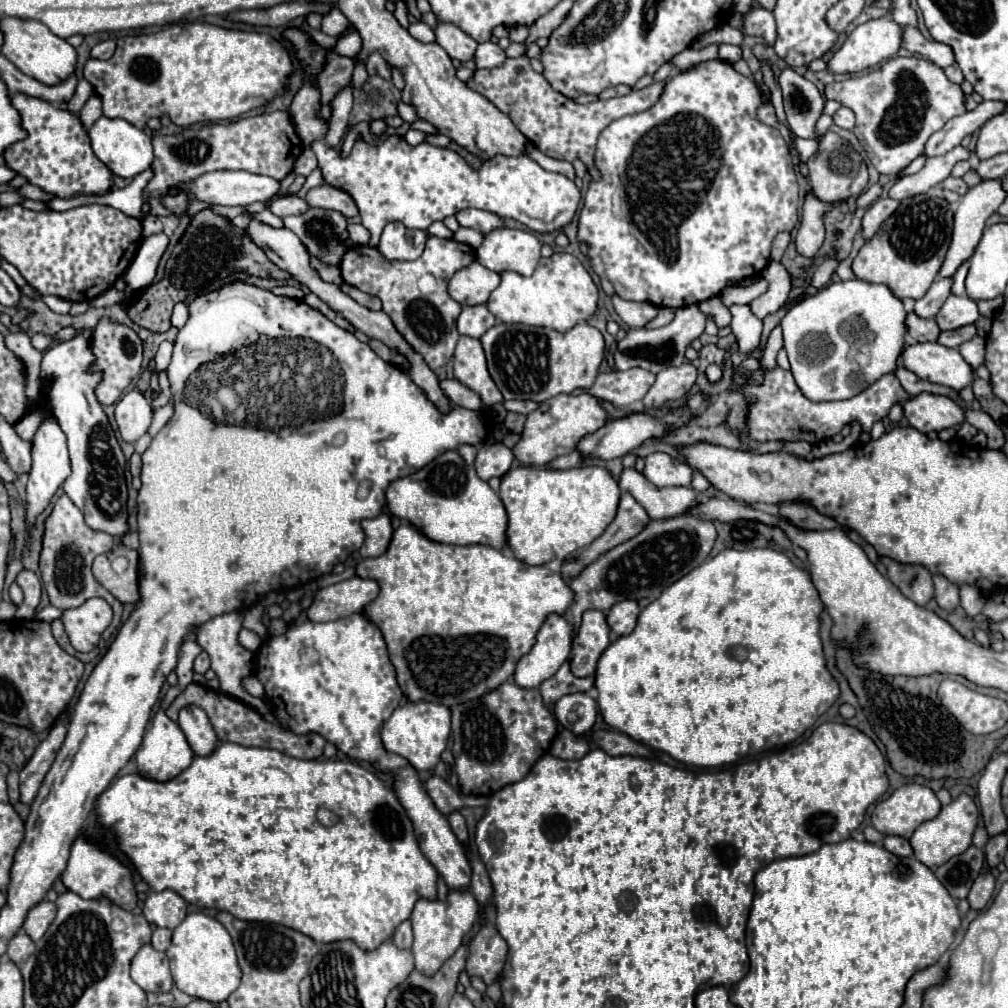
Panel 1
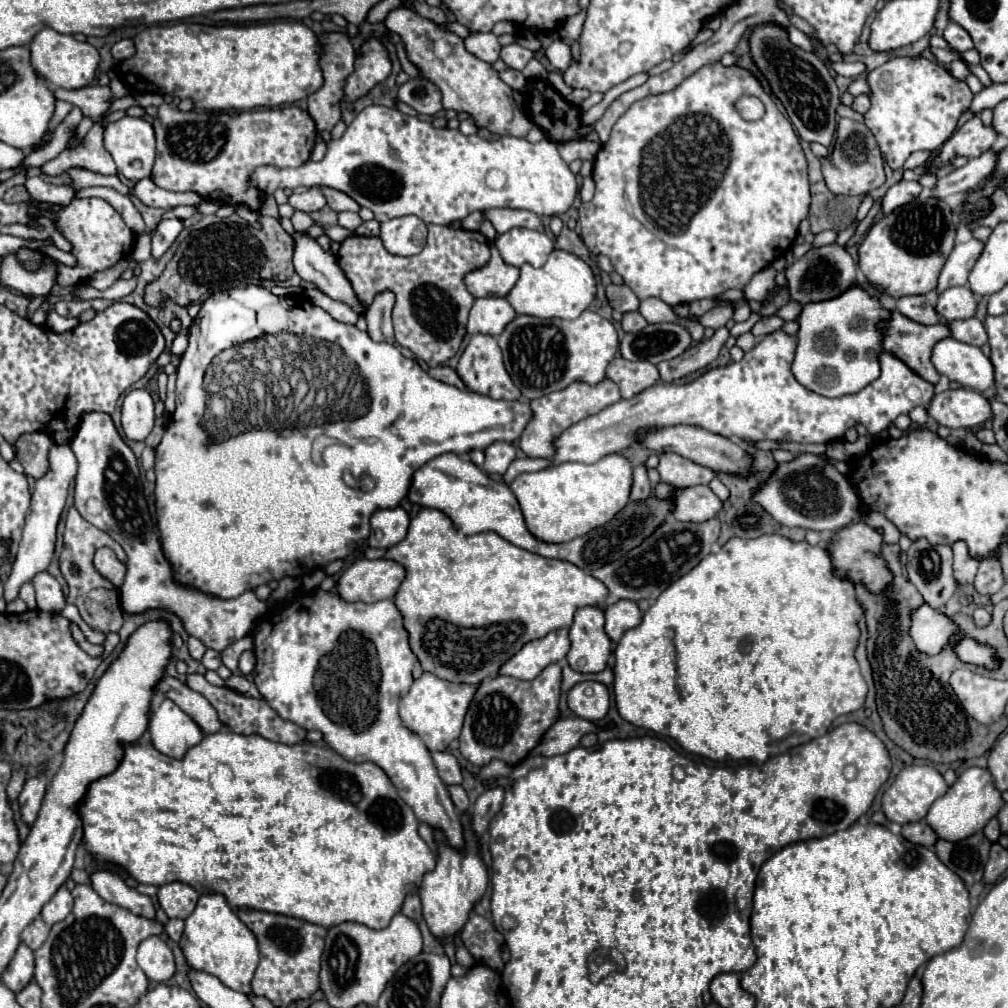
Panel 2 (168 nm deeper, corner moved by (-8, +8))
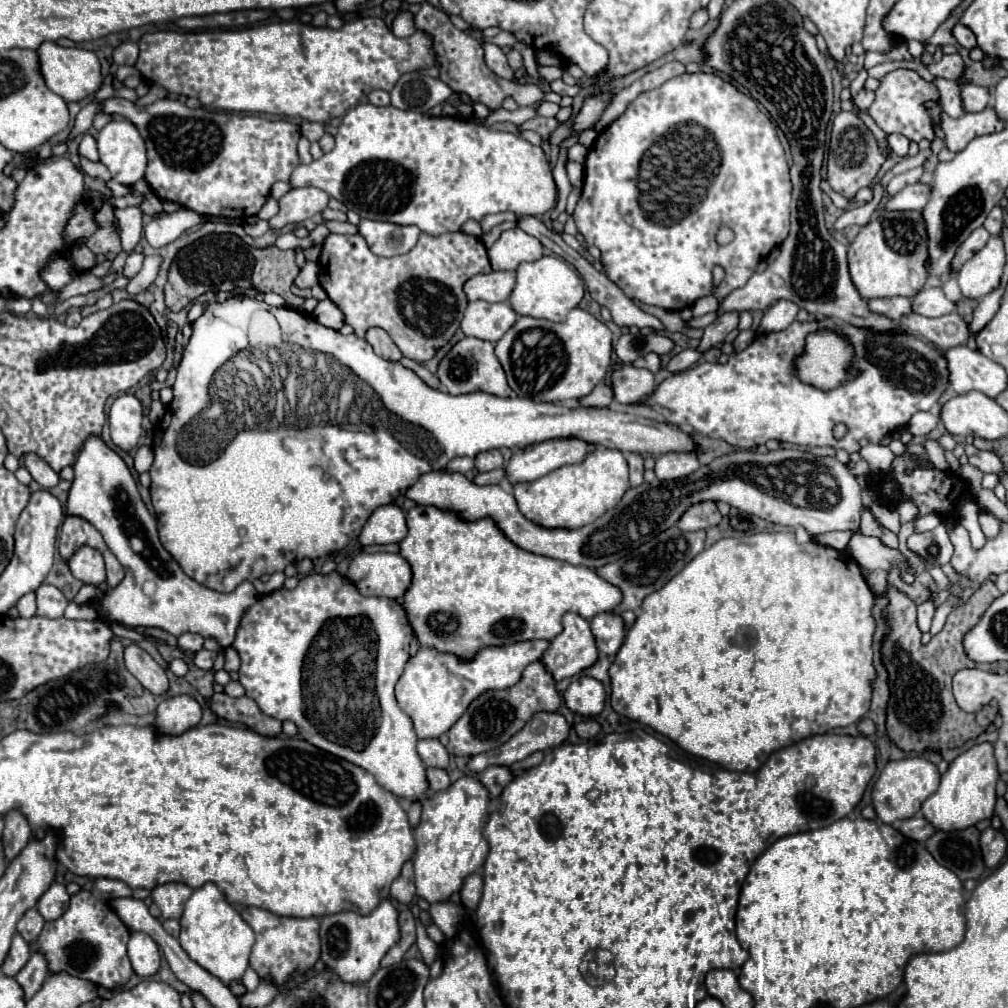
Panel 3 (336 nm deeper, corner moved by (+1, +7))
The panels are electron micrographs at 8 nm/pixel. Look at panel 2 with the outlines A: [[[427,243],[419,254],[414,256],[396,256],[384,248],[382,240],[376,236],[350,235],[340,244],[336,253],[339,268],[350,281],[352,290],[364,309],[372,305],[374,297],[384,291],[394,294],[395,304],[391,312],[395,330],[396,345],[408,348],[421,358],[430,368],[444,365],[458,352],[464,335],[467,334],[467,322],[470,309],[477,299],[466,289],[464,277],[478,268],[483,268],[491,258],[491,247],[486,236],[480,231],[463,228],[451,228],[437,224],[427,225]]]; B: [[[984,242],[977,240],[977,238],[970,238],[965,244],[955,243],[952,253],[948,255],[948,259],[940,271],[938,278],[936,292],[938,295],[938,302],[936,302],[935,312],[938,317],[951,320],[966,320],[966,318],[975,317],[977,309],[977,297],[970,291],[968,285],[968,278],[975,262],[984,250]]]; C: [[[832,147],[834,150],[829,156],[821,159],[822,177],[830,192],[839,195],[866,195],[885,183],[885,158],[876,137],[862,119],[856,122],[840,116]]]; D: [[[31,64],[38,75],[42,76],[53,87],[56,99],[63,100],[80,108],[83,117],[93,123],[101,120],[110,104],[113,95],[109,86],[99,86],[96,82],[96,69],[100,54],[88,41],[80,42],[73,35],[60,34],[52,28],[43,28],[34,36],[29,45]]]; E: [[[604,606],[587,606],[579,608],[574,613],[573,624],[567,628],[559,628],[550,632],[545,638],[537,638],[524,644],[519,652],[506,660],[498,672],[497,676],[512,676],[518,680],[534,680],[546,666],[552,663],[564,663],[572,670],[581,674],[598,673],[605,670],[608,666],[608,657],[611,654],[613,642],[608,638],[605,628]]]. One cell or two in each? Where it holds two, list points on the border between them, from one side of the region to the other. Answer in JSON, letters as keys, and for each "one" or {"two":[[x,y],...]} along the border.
{"A":"one","B":{"two":[[967,284],[947,287],[938,293]]},"C":"one","D":{"two":[[94,84],[88,84],[77,89],[66,89],[64,87],[55,87],[53,89]]},"E":{"two":[[569,629],[568,640],[570,644],[565,654],[564,662]]}}

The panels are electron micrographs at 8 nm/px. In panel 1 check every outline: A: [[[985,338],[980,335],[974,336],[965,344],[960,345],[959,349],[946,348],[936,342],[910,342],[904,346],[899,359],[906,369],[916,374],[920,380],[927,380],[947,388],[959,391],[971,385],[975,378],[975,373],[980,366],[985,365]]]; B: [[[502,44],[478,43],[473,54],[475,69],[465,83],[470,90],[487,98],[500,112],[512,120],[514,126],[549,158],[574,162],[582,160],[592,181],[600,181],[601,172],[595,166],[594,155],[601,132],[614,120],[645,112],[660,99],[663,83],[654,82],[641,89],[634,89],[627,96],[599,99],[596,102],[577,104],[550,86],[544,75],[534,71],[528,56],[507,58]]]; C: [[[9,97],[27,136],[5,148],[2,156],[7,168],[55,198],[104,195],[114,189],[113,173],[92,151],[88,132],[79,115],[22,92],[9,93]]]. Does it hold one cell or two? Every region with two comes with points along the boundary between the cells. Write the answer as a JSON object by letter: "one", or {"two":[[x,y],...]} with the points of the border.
{"A":{"two":[[959,349],[959,354],[973,372]]},"B":{"two":[[507,59],[493,67],[475,69]]},"C":"one"}

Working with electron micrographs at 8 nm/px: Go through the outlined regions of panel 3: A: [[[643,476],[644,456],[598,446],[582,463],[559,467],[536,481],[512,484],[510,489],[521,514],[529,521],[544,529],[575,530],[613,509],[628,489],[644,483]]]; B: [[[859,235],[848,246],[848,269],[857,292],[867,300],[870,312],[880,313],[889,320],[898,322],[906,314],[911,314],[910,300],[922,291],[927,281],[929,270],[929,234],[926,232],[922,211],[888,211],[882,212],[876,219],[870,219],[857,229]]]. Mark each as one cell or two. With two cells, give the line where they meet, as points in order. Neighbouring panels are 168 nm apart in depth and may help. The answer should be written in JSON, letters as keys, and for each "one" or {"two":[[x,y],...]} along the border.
{"A":{"two":[[624,454],[627,471],[630,487]]},"B":{"two":[[910,299],[906,296],[897,295],[867,300]]}}

